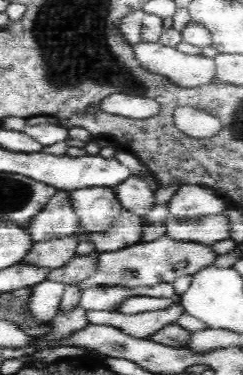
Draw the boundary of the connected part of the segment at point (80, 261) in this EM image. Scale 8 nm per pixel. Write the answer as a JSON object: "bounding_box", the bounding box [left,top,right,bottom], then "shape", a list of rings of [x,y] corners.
{"bounding_box":[49,250,101,285],"shape":[[[94,250],[86,255],[76,254],[66,265],[52,268],[49,279],[79,285],[97,273],[101,265],[101,252]]]}

